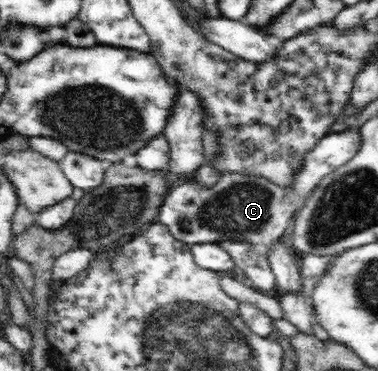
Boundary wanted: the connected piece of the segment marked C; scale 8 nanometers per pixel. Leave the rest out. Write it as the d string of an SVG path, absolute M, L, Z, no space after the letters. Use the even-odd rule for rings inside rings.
M359 129L329 133L306 155L291 188L280 188L264 177L244 176L234 171L218 174L218 181L211 188L196 188L186 178L165 195L158 221L168 227L174 238L189 246L228 241L243 241L257 248L272 246L286 239L292 217L304 207L321 179L354 159L360 153L362 142Z

